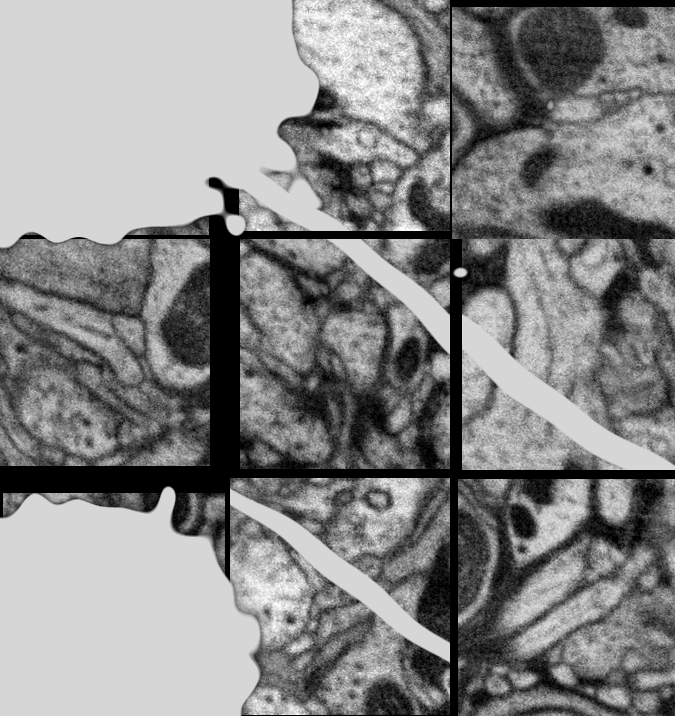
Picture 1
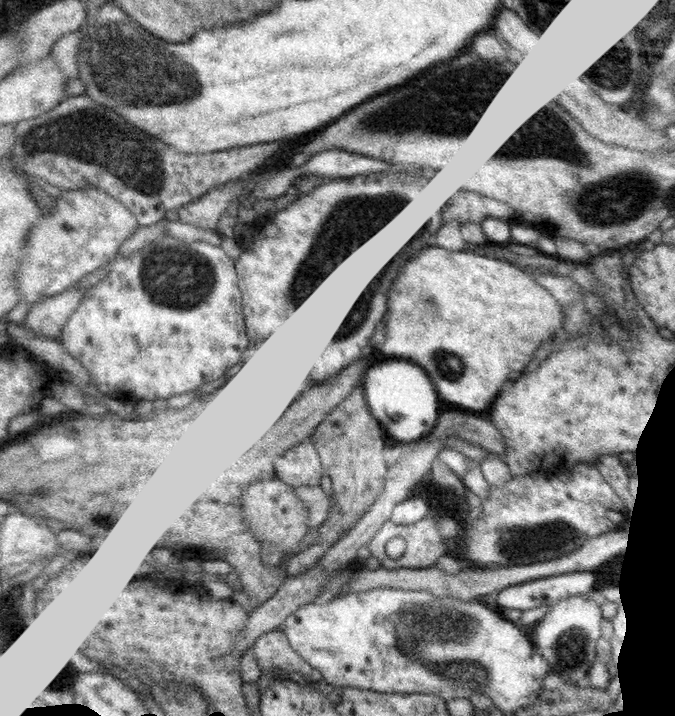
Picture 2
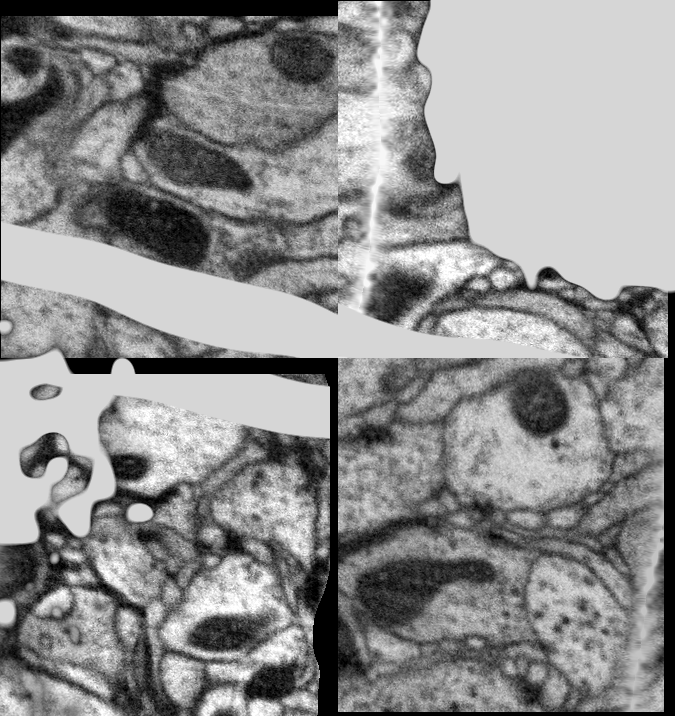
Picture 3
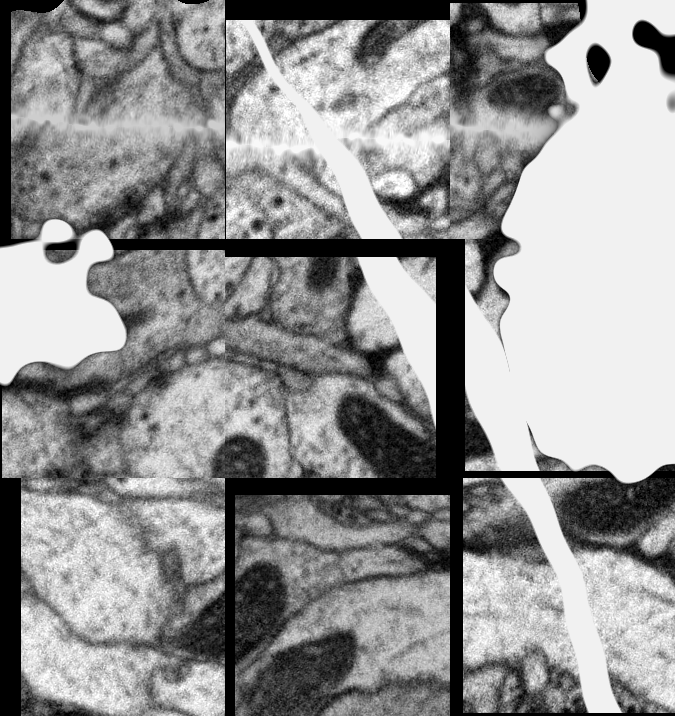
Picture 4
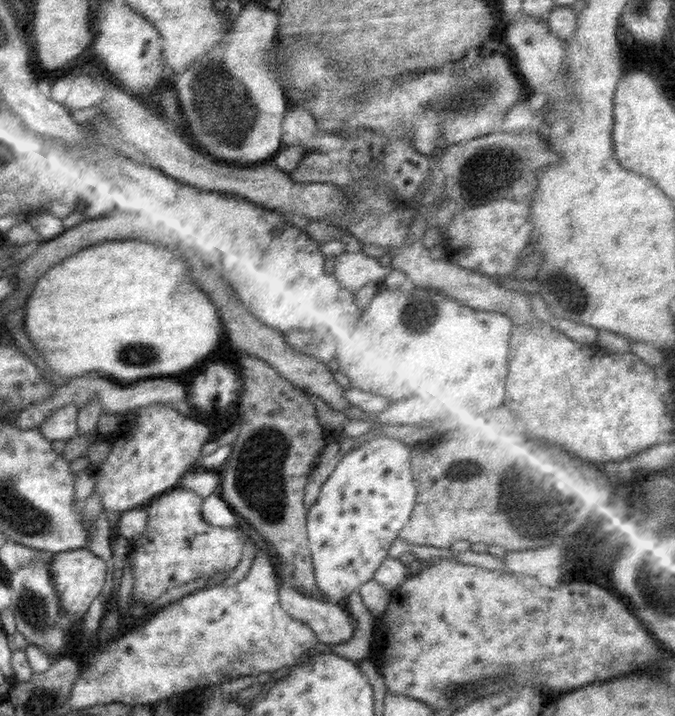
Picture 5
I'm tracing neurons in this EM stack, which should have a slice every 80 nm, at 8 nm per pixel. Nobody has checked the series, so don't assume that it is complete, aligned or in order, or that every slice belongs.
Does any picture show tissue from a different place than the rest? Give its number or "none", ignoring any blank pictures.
none

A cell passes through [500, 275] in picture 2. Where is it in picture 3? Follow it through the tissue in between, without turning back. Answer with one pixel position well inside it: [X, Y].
[144, 428]

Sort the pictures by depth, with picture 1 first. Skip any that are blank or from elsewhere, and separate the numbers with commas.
1, 5, 3, 4, 2

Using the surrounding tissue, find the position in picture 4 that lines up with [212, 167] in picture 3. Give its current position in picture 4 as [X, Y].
[324, 665]

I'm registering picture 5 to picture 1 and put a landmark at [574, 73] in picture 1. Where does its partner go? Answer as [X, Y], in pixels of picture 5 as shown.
[521, 524]

